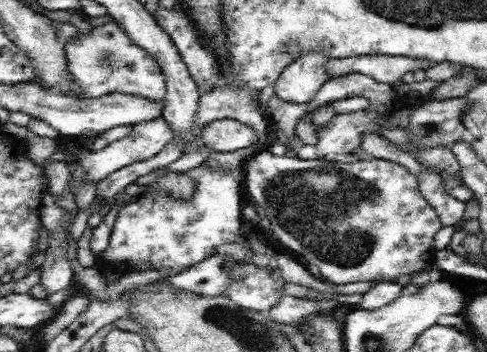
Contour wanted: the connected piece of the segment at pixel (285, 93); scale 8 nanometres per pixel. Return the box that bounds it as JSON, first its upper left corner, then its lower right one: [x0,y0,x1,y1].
[274,54,327,106]

